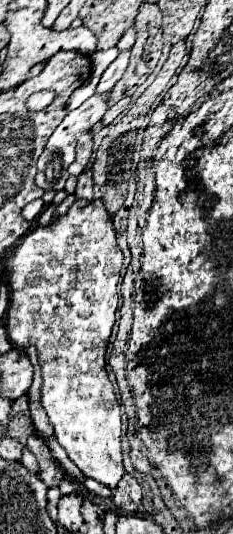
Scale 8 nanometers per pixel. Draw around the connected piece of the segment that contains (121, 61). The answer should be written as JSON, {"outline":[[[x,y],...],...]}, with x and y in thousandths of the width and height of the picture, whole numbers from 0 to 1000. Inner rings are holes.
{"outline":[[[519,97],[519,101],[502,105],[502,112],[442,135],[433,154],[425,154],[425,161],[416,161],[408,172],[416,172],[416,176],[468,176],[468,172],[485,169],[485,161],[519,150],[519,142],[528,142],[545,120],[554,120],[554,97]]]}

